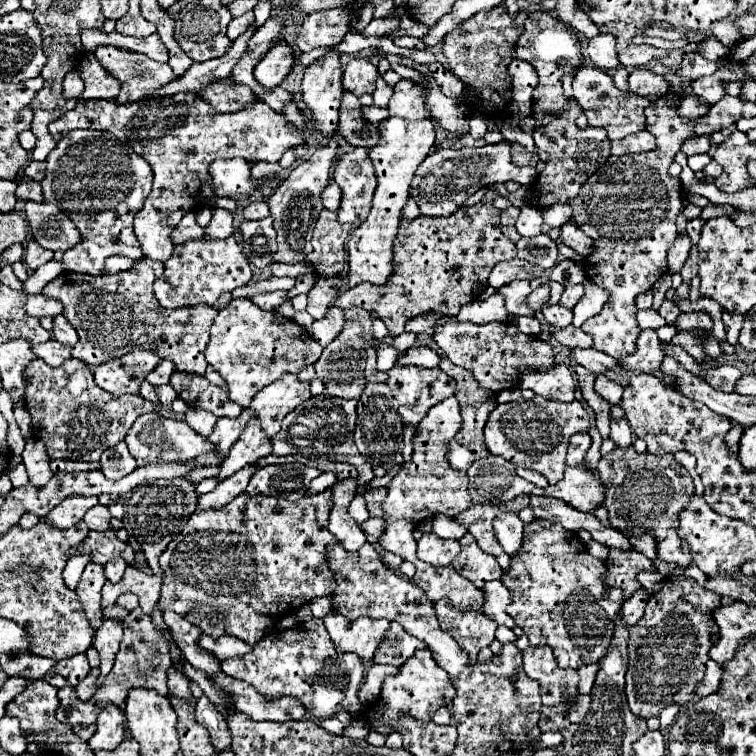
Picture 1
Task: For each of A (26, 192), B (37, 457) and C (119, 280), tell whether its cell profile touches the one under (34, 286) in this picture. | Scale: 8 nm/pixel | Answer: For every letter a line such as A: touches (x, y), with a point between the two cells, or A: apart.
A: apart
B: apart
C: touches (51, 280)

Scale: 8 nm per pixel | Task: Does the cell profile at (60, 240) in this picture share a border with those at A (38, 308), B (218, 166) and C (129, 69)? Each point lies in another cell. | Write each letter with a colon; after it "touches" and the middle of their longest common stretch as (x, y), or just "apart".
A: apart
B: apart
C: apart

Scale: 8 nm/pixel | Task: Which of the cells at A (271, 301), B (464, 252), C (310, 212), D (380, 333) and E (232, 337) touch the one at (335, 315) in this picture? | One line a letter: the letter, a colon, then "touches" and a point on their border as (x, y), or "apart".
A: apart
B: touches (339, 307)
C: apart
D: apart
E: touches (315, 339)

